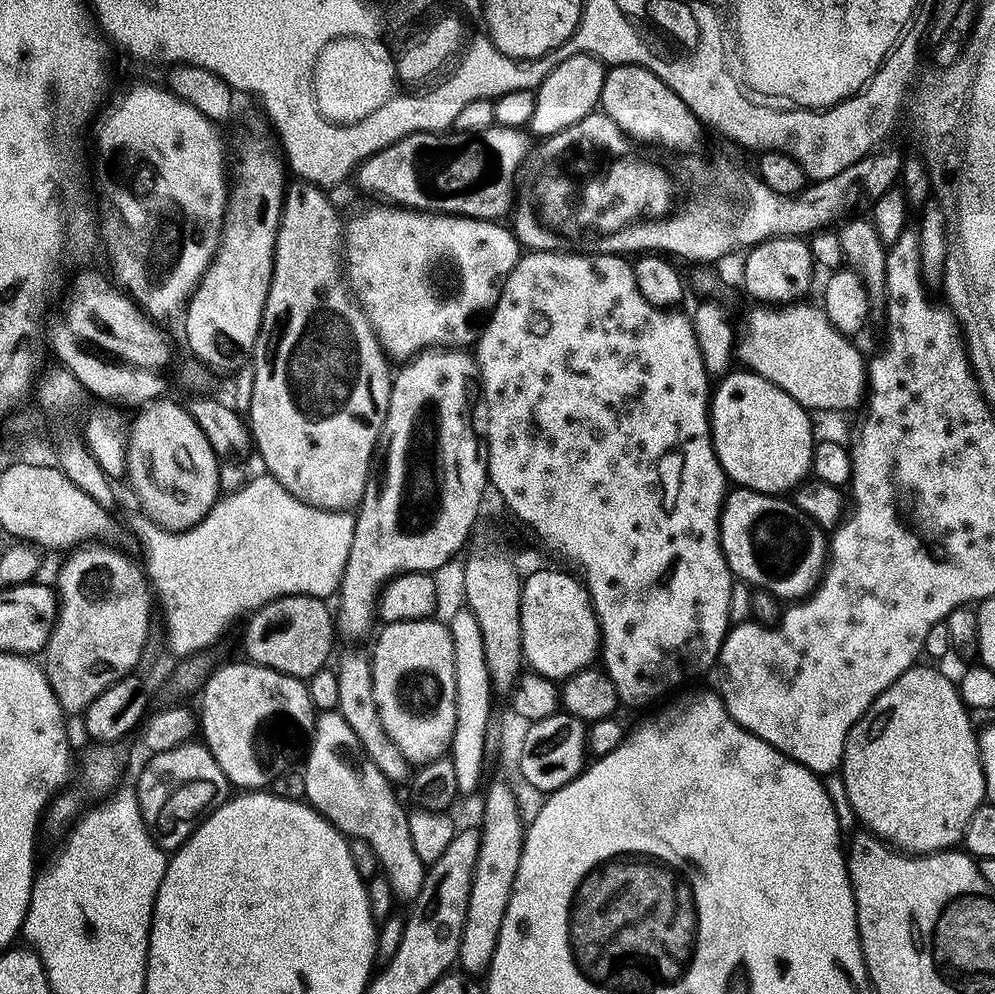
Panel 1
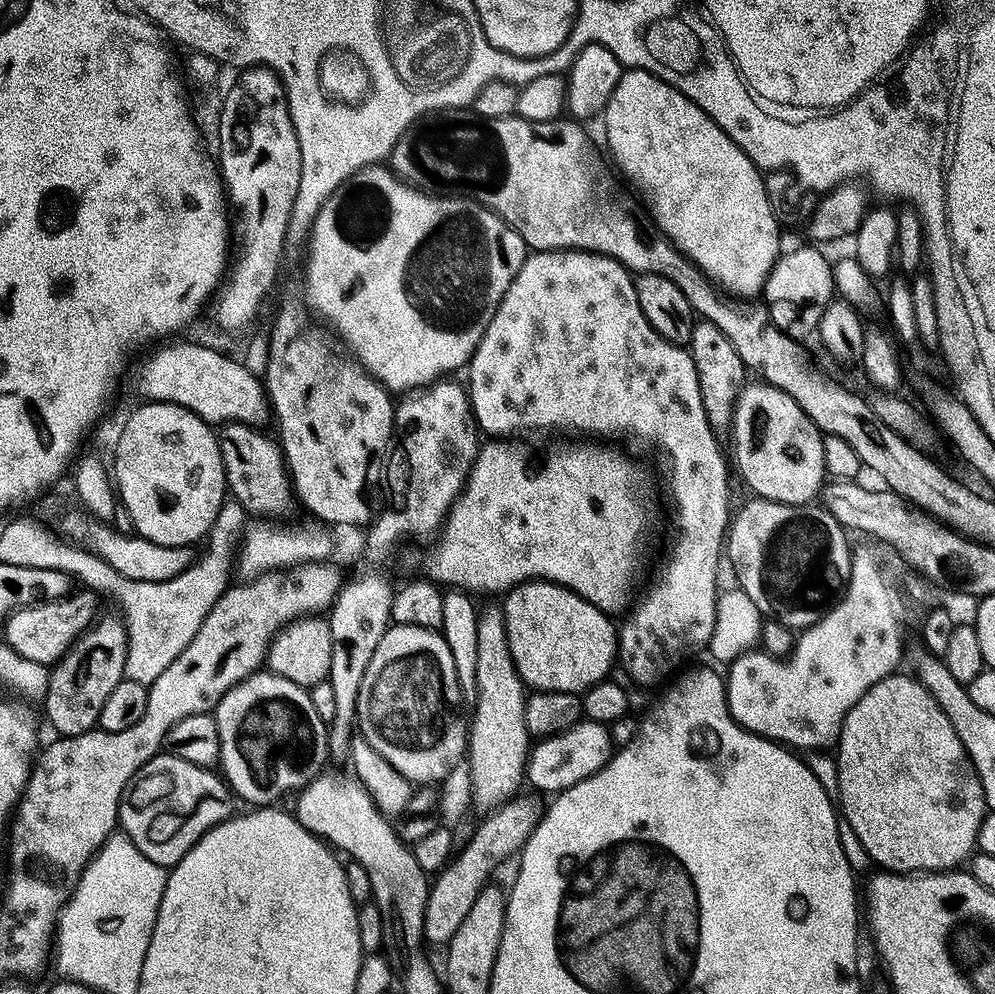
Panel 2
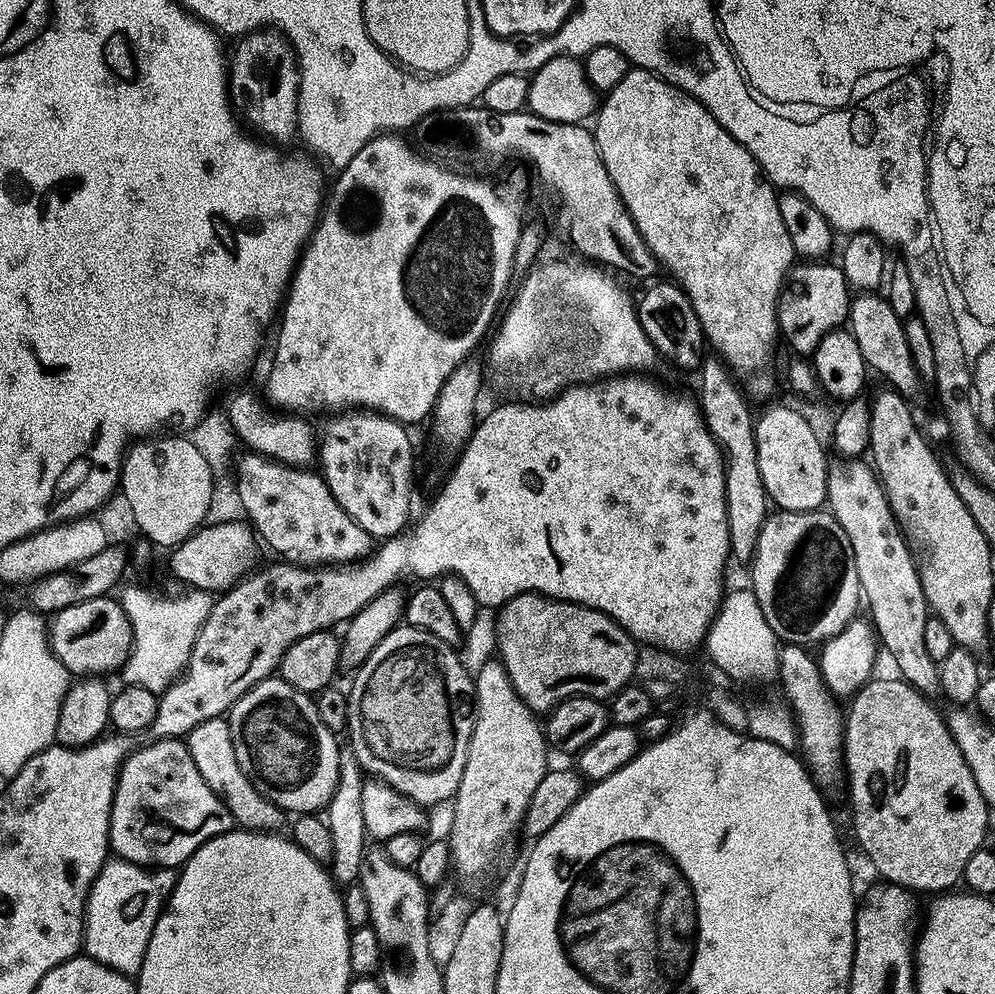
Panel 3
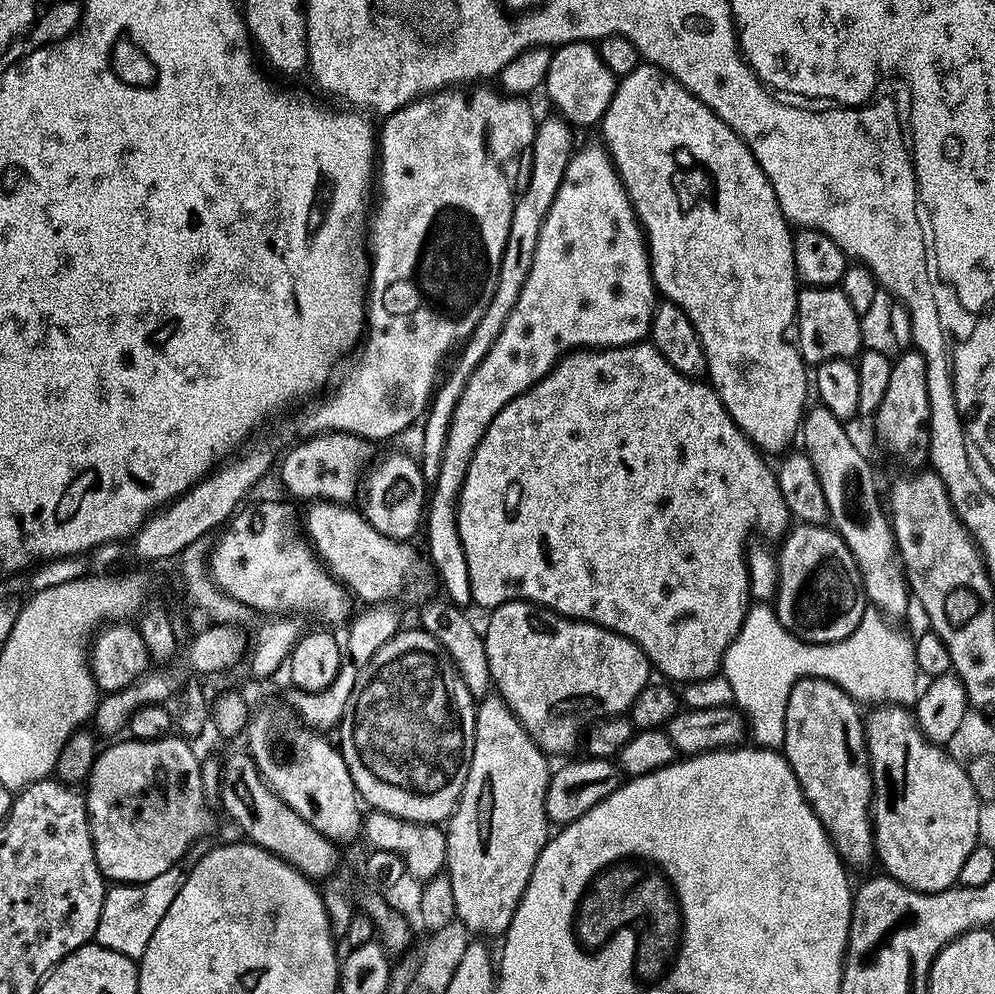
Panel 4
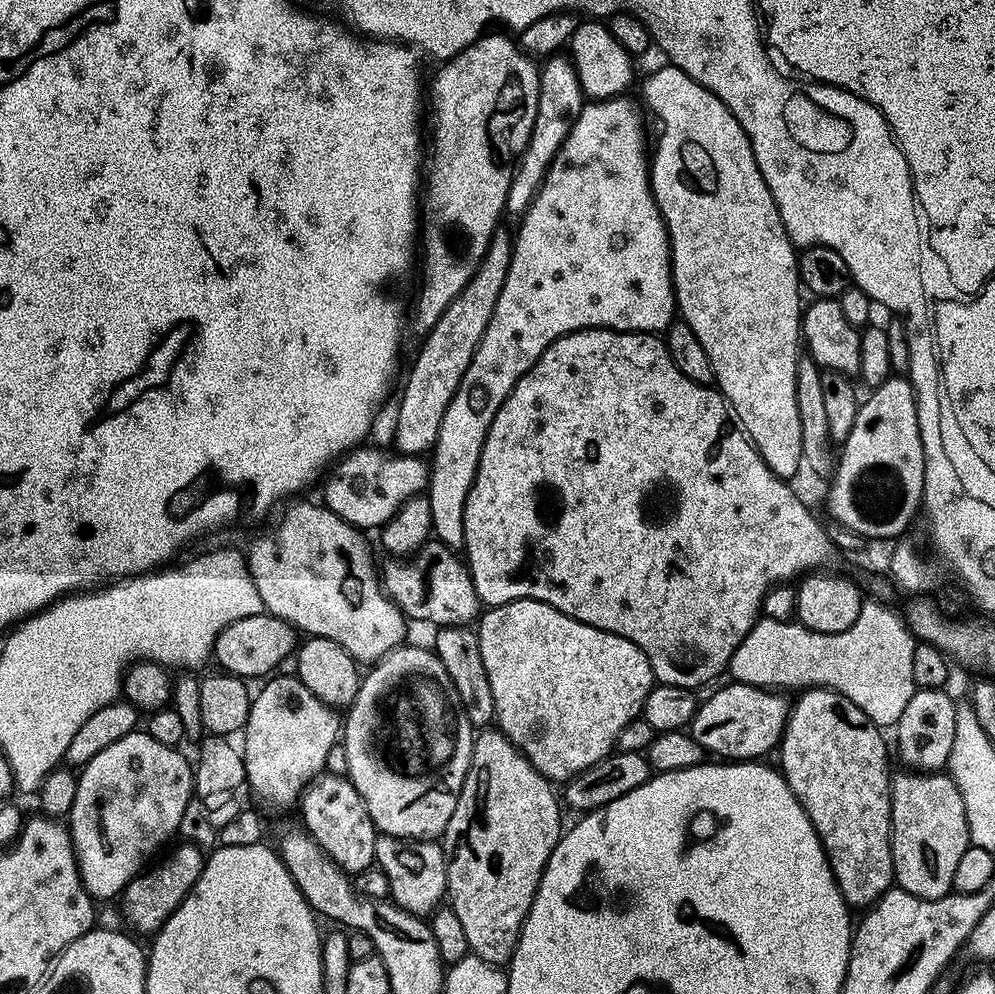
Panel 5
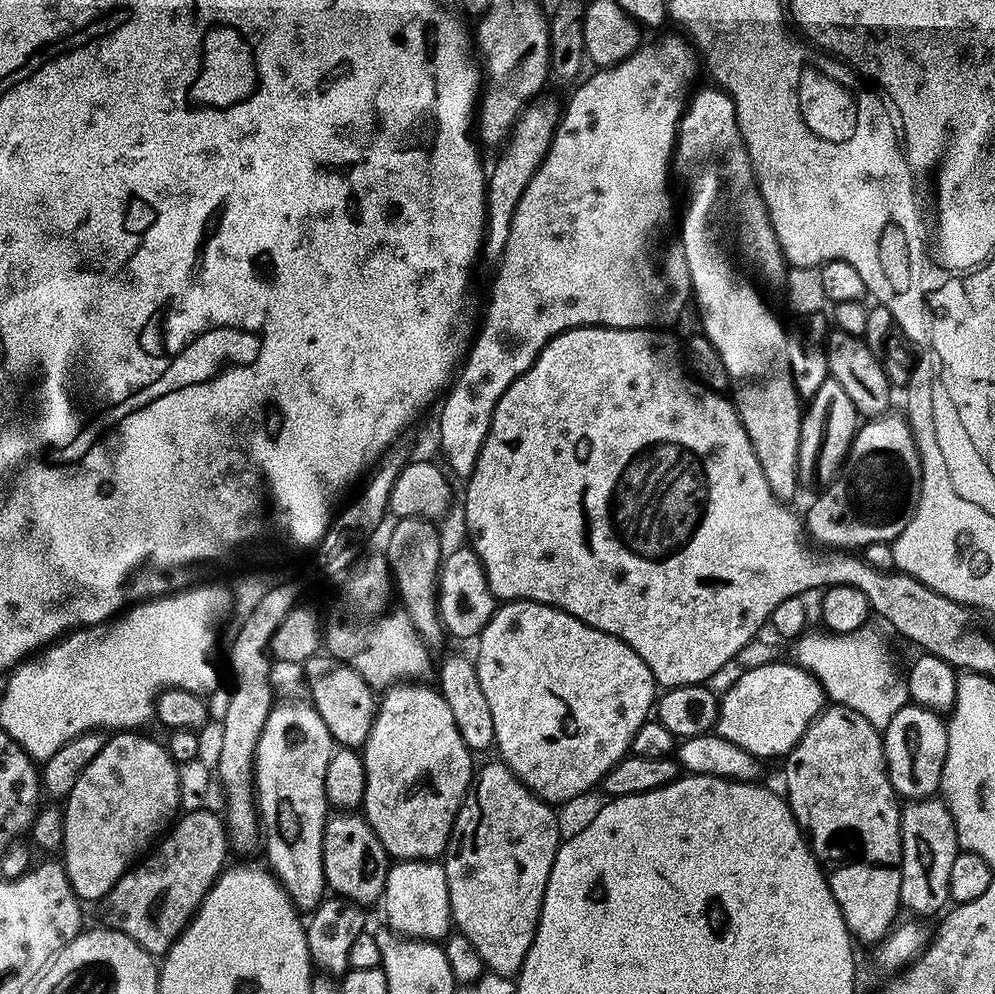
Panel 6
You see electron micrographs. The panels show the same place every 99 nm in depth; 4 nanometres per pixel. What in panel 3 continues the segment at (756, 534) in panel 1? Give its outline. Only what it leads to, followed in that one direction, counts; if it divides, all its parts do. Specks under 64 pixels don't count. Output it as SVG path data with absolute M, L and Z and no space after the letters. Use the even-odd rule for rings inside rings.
M773 511L761 526L750 569L750 589L757 596L758 606L773 634L784 644L823 645L824 641L834 638L849 627L856 611L859 608L861 611L862 593L858 582L858 566L854 566L854 550L850 550L850 538L846 538L846 530L842 530L831 511Z

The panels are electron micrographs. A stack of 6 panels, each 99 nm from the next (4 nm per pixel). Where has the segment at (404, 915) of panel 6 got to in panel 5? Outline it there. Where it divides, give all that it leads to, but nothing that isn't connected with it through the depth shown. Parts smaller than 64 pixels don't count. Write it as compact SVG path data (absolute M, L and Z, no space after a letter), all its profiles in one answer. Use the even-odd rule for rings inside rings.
M397 836L376 837L376 864L389 880L390 899L411 916L431 917L441 907L448 890L446 853L436 840L403 840Z

